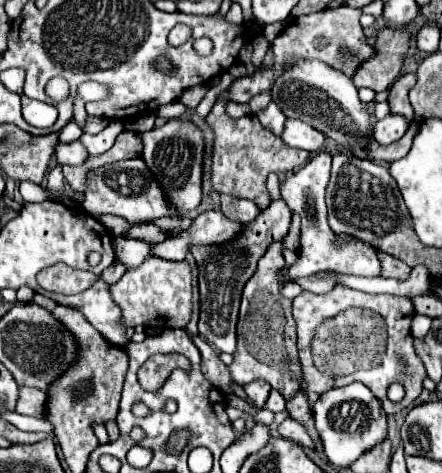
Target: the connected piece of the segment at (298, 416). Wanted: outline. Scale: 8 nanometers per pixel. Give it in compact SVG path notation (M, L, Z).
M303 392L297 394L293 400L287 402L287 410L289 410L291 418L295 418L301 426L305 426L305 430L307 430L307 434L311 436L313 444L319 446L321 442L319 442L319 434L317 434L317 430L315 430L315 422L313 422L313 418L311 418L311 406L309 406L307 396L305 396Z

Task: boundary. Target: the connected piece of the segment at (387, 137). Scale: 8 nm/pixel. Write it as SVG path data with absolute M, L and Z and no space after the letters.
M389 114L389 116L385 116L383 120L379 120L379 122L375 124L373 138L375 138L379 144L387 146L387 144L399 140L399 138L407 132L407 128L409 128L409 120L407 120L407 118L399 116L399 114Z

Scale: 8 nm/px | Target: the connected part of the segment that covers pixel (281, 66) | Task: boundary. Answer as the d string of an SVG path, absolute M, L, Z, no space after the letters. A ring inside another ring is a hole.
M341 6L335 10L323 10L323 12L315 12L315 14L307 14L303 18L291 20L271 44L273 64L263 70L257 70L253 76L237 78L229 88L229 98L235 102L241 102L241 96L257 96L263 92L271 92L275 78L279 78L279 74L287 70L285 62L291 62L291 58L317 58L327 66L331 66L333 70L339 70L349 78L353 78L355 70L359 70L359 66L375 54L373 46L369 44L359 24L359 16L361 12L357 8Z

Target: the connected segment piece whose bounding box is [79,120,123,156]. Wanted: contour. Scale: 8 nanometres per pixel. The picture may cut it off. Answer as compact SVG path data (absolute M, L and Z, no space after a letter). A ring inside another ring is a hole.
M111 120L107 124L107 128L103 128L99 134L83 134L79 138L79 142L83 142L83 146L87 148L87 152L91 156L97 156L97 154L107 152L113 146L117 134L121 134L121 132L123 132L123 122Z

